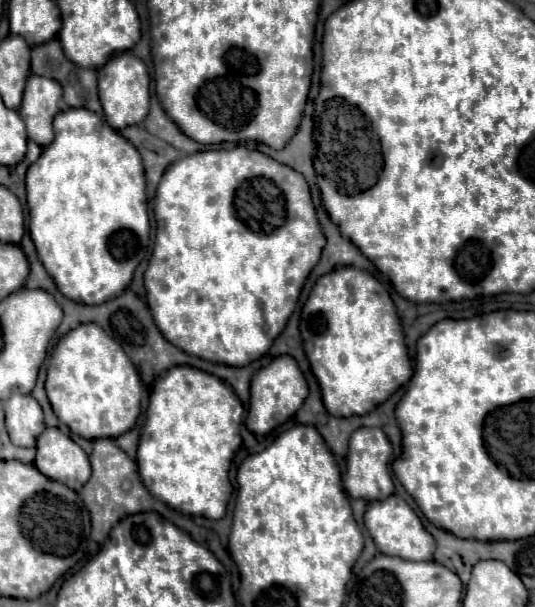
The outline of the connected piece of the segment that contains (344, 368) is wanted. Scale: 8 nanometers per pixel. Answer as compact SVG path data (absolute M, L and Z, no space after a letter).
M337 268L329 274L323 274L301 312L301 336L315 378L319 380L325 408L333 416L355 416L367 414L375 406L383 404L397 388L409 382L413 368L405 348L403 328L397 316L397 310L375 276L359 268Z

